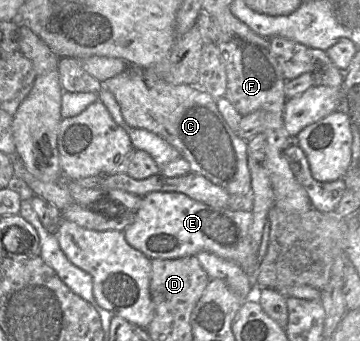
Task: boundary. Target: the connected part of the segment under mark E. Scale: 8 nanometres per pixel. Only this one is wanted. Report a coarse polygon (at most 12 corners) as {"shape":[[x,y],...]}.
{"shape":[[142,197],[127,243],[150,260],[211,252],[254,283],[251,211]]}

